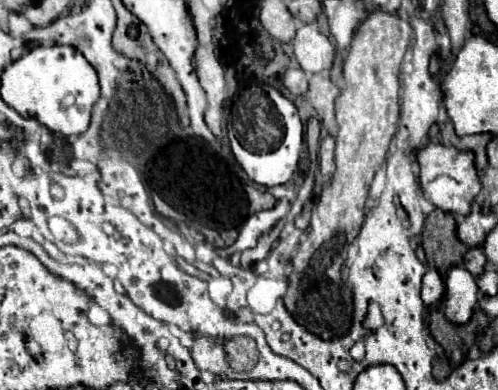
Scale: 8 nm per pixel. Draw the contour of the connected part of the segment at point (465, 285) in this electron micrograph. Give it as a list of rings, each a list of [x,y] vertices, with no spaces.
[[[454,266],[446,276],[446,318],[454,324],[466,324],[478,302],[476,278],[462,266]]]

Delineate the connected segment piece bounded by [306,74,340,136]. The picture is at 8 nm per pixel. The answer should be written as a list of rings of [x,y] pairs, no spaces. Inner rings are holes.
[[[314,74],[310,78],[310,90],[306,92],[306,98],[316,108],[318,118],[330,136],[336,136],[338,132],[334,120],[334,100],[338,94],[340,94],[338,86],[332,84],[332,80],[326,74]]]

